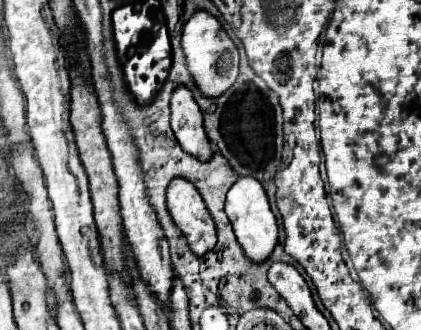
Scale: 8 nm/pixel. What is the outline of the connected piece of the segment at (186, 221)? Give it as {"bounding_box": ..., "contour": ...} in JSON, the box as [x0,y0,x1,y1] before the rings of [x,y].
{"bounding_box":[167,177,217,255],"contour":[[[177,177],[167,187],[167,209],[175,225],[183,231],[195,255],[205,255],[215,247],[217,235],[211,215],[191,181]]]}

